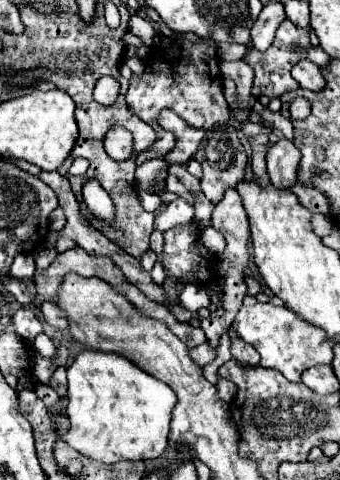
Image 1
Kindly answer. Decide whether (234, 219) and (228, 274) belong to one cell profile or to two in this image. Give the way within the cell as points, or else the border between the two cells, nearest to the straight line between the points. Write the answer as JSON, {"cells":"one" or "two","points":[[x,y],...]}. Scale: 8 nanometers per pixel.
{"cells":"one","points":[[241,257]]}

